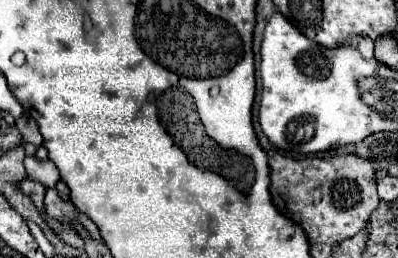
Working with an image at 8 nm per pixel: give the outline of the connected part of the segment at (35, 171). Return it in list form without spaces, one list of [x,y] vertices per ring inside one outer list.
[[[35,156],[25,158],[27,176],[35,182],[41,182],[45,188],[53,188],[59,180],[59,170],[51,160],[37,160]]]

